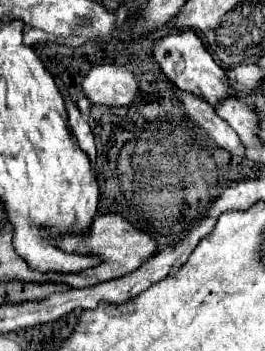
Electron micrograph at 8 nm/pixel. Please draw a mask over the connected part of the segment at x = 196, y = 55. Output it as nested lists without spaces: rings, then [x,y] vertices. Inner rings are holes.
[[[191,29],[169,31],[167,35],[155,39],[153,41],[153,59],[161,65],[161,71],[167,75],[167,79],[171,83],[175,83],[183,91],[197,93],[199,97],[207,99],[211,105],[215,105],[221,97],[225,97],[229,93],[235,93],[229,87],[225,71],[213,61],[213,57],[209,55],[209,51],[201,43],[201,39]]]

